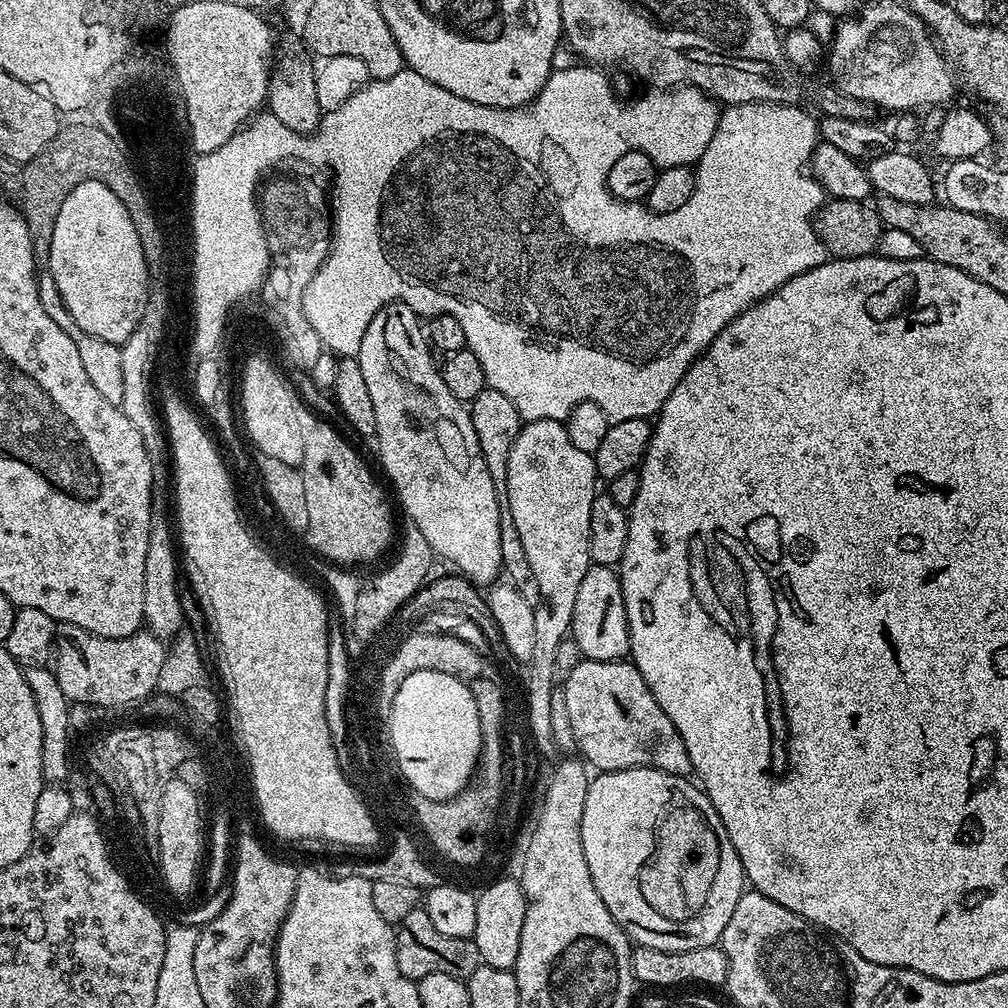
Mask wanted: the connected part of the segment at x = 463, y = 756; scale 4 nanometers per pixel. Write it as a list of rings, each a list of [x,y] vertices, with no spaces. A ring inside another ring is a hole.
[[[418,670],[404,676],[401,681],[395,685],[397,693],[388,716],[389,737],[401,774],[414,790],[426,798],[454,799],[469,787],[480,758],[478,706],[474,706],[471,687],[450,674],[438,674],[438,670]]]

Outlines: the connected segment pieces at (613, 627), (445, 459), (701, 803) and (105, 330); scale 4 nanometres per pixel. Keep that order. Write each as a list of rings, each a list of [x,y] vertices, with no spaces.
[[[593,564],[586,570],[586,578],[582,578],[582,586],[578,586],[578,598],[574,601],[570,639],[578,642],[578,650],[585,660],[624,660],[629,655],[630,630],[626,618],[626,602],[622,598],[620,574],[615,567]]]
[[[393,302],[382,306],[382,310],[370,318],[370,326],[366,326],[366,334],[362,334],[358,359],[374,406],[374,443],[380,451],[380,464],[405,514],[409,516],[407,519],[421,530],[435,555],[440,560],[449,560],[456,567],[453,569],[459,575],[468,577],[473,584],[488,586],[502,572],[502,504],[496,501],[498,485],[490,478],[490,470],[486,470],[486,462],[478,446],[478,434],[474,434],[471,411],[465,401],[450,394],[432,356],[434,352],[429,345],[425,325],[421,317],[410,310],[410,306]]]
[[[631,768],[593,775],[588,781],[586,806],[582,810],[582,850],[586,854],[586,866],[590,866],[590,878],[594,878],[594,886],[598,894],[602,894],[602,902],[606,902],[606,910],[610,910],[612,917],[623,926],[629,940],[645,948],[681,952],[719,945],[722,930],[726,930],[726,922],[730,922],[730,914],[734,914],[738,898],[746,891],[744,867],[734,846],[730,846],[726,826],[722,826],[722,818],[718,818],[710,798],[704,793],[703,788],[697,786],[691,779],[666,774],[662,770]]]
[[[96,181],[82,182],[66,194],[66,202],[62,202],[62,210],[58,210],[58,222],[54,222],[54,238],[50,242],[46,264],[47,275],[54,278],[54,286],[58,286],[62,302],[66,302],[66,310],[70,310],[74,322],[78,322],[86,334],[94,334],[94,338],[102,338],[102,342],[119,345],[134,334],[146,310],[150,269],[130,214],[109,187]]]

